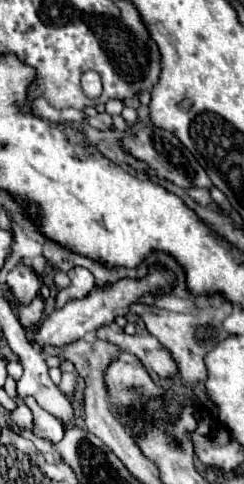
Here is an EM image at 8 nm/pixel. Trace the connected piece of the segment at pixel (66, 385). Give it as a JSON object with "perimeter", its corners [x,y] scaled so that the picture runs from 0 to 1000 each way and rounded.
{"perimeter":[[[266,769],[242,802],[250,802],[275,818],[299,818],[299,814],[307,814],[307,798],[316,798],[316,777],[291,773],[291,769]]]}

